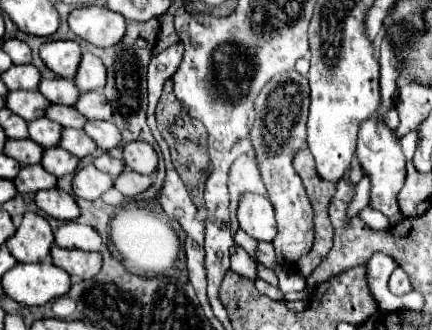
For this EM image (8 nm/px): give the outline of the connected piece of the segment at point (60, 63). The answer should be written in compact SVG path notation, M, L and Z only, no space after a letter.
M48 41L40 47L40 57L58 77L74 79L76 65L80 65L82 49L76 41Z

